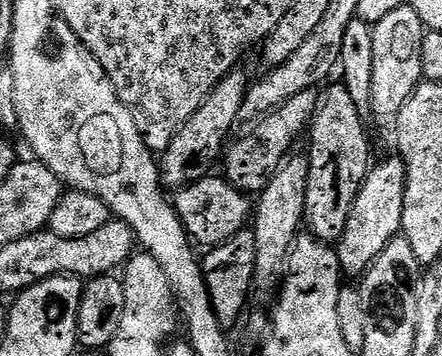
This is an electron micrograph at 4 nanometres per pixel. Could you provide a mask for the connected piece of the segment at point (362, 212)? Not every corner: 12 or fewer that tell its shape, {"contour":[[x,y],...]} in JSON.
{"contour":[[406,168],[369,169],[334,249],[359,279],[402,231]]}

